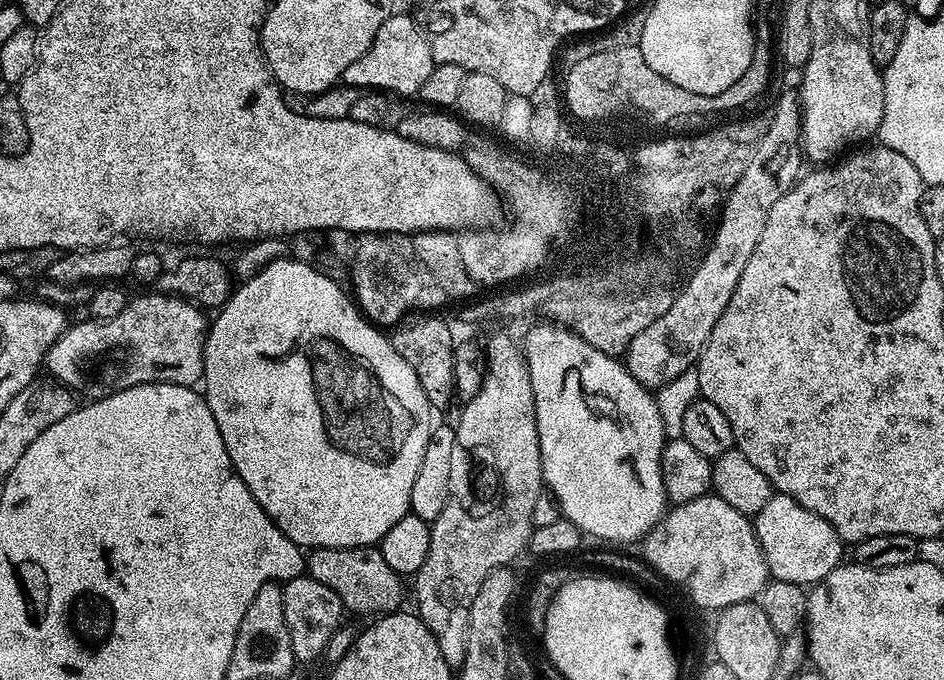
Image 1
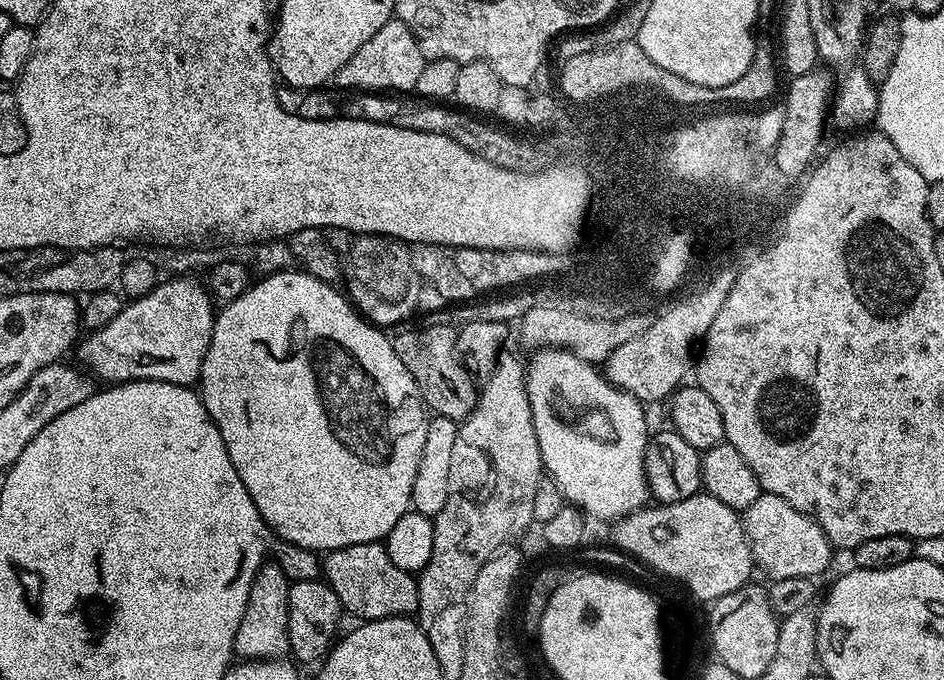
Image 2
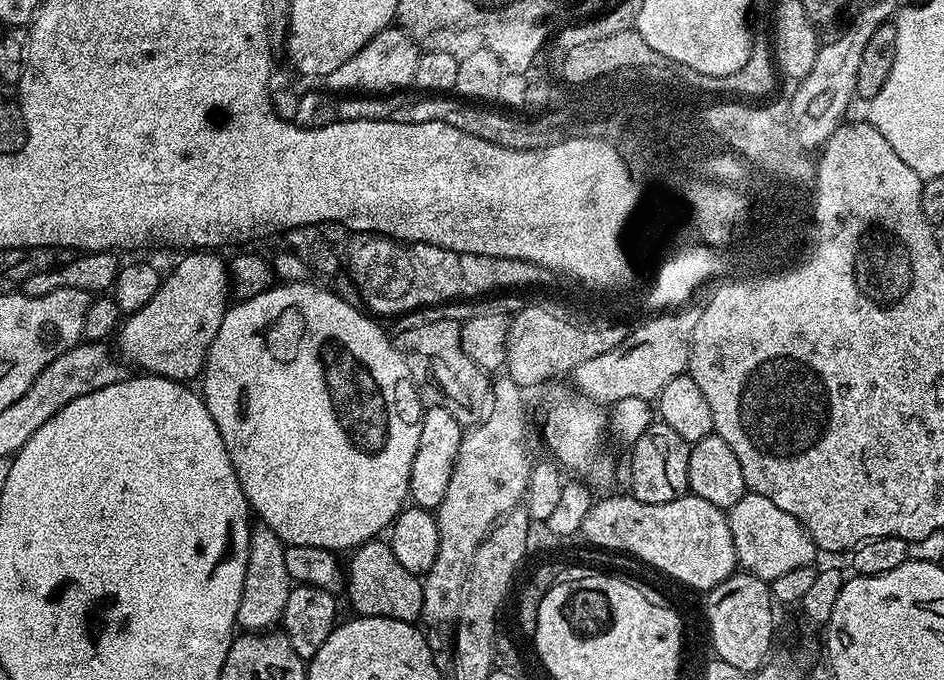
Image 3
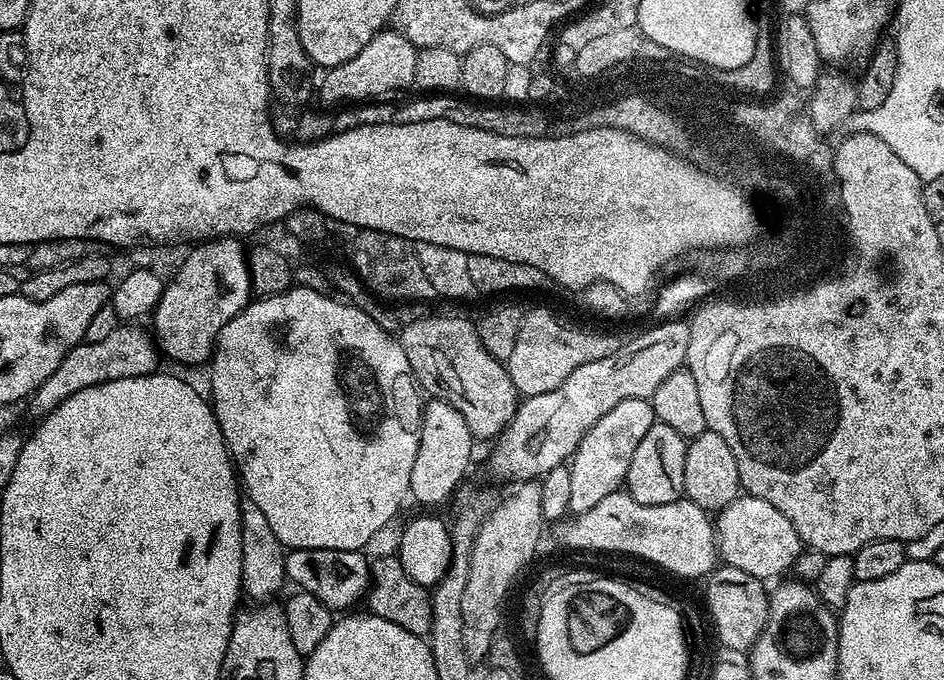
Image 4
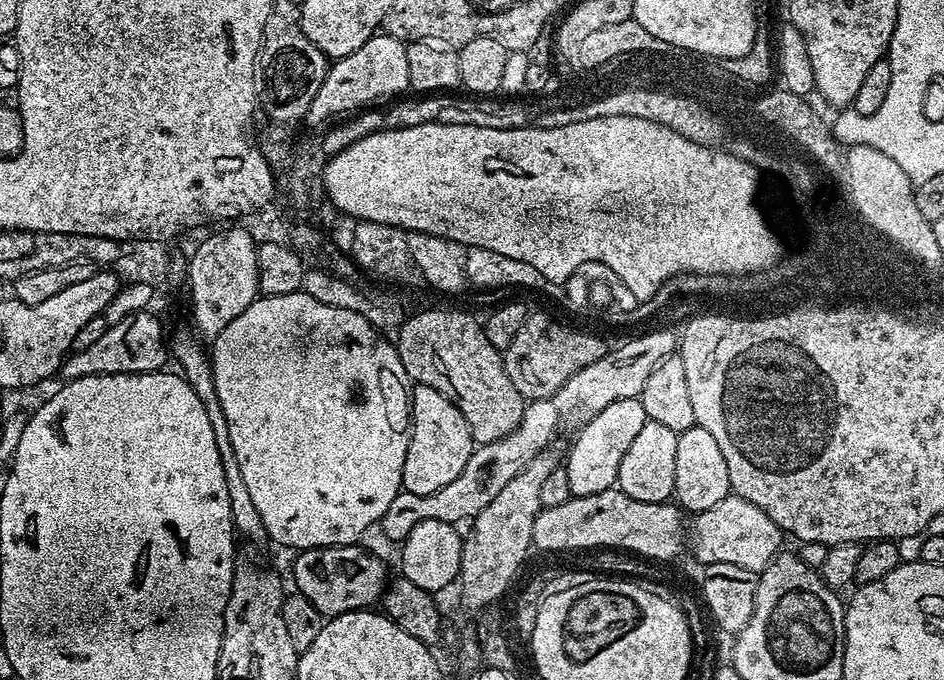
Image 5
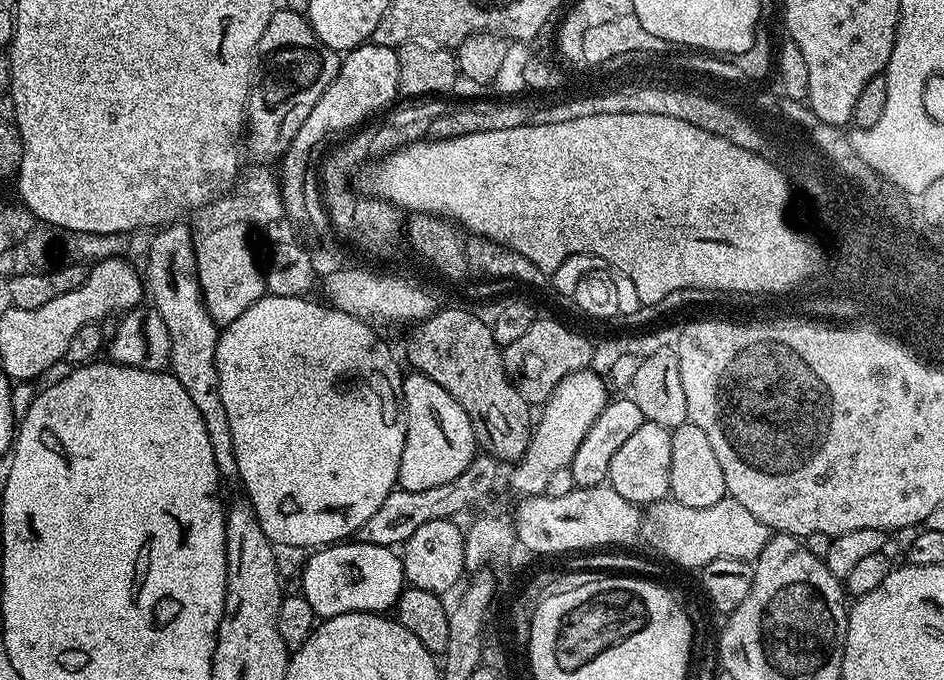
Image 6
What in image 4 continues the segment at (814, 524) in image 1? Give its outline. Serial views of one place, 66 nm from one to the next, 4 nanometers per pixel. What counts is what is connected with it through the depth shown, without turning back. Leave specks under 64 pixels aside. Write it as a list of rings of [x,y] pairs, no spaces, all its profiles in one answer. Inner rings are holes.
[[[747,494],[737,496],[734,502],[726,505],[715,517],[714,527],[719,559],[727,567],[746,570],[746,574],[765,582],[771,581],[771,576],[787,573],[802,551],[798,534],[794,526],[790,526],[790,520],[786,518],[786,514],[782,514],[782,510],[778,510],[775,506],[770,506],[770,502],[762,502],[762,498],[754,498]]]

